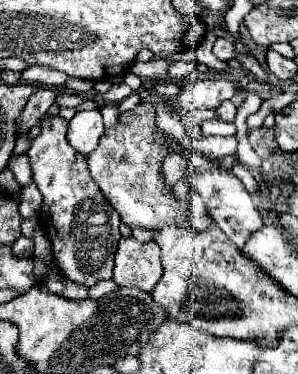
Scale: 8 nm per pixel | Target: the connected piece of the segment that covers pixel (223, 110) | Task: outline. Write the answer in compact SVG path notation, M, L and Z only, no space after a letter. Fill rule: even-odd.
M225 101L225 105L221 105L217 111L215 111L217 119L219 121L227 121L227 123L233 123L235 121L235 113L237 113L237 107L233 101Z

